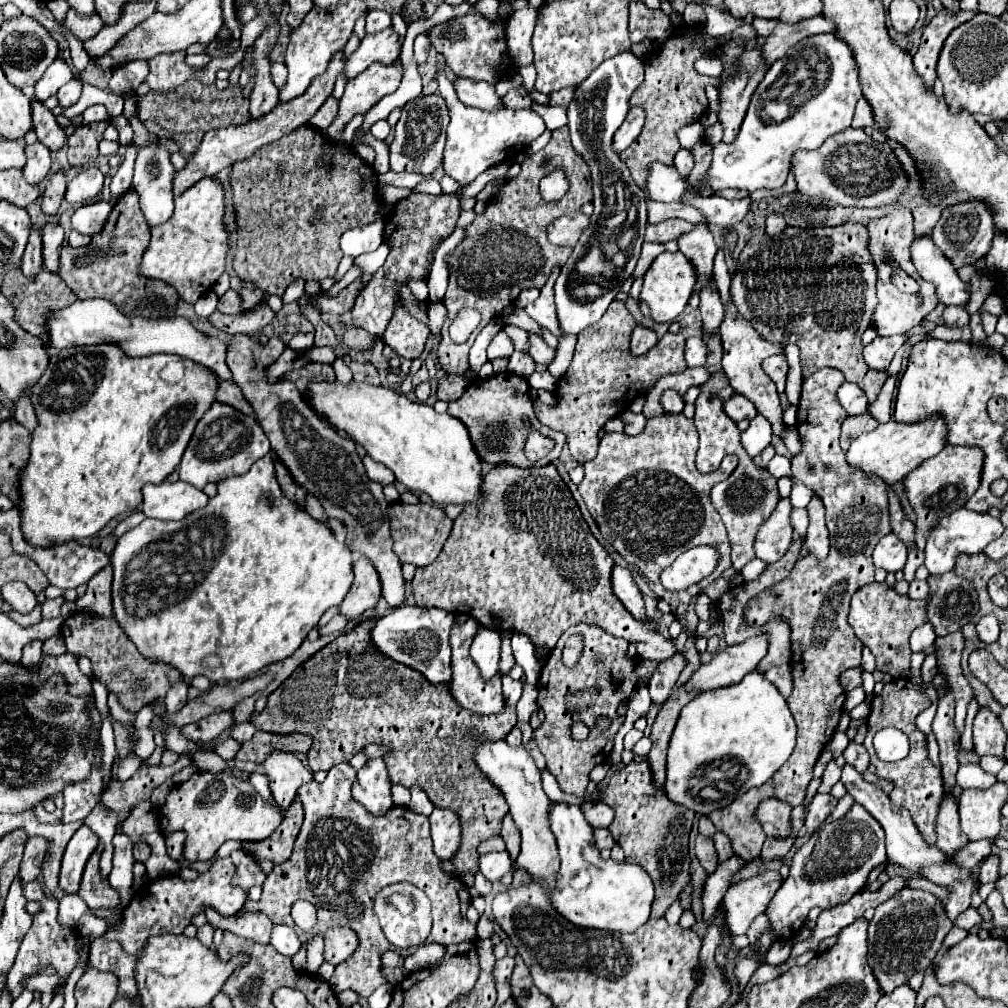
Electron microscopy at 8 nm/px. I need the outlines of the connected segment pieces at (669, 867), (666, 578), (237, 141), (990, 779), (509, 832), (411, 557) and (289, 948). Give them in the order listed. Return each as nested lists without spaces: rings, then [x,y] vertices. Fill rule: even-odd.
[[[646,761],[630,763],[616,771],[610,785],[590,793],[590,799],[604,801],[616,811],[608,829],[614,841],[624,849],[626,861],[646,867],[656,889],[652,917],[662,917],[664,911],[678,899],[682,887],[690,881],[688,835],[696,817],[694,811],[686,811],[686,807],[678,807],[678,803],[670,803],[670,799],[666,799],[664,787],[658,787],[654,777],[650,777],[650,765]]]
[[[698,545],[690,551],[684,551],[666,571],[660,575],[660,583],[668,591],[684,591],[690,585],[696,585],[708,577],[718,565],[718,551],[714,547]]]
[[[342,53],[334,55],[334,59],[328,65],[328,71],[320,77],[316,77],[312,81],[312,85],[308,87],[308,91],[304,91],[300,97],[288,101],[288,103],[278,103],[270,113],[262,115],[262,119],[250,119],[248,123],[244,123],[242,127],[222,127],[222,129],[212,129],[204,135],[198,151],[194,155],[190,155],[186,159],[184,169],[174,173],[174,195],[182,195],[188,187],[192,187],[196,181],[200,181],[202,177],[214,177],[218,171],[222,171],[224,167],[230,167],[236,161],[242,161],[250,155],[254,155],[254,151],[258,151],[260,147],[290,135],[292,131],[296,131],[298,127],[306,125],[310,121],[310,117],[320,109],[320,105],[326,101],[326,97],[332,93],[334,89],[334,81],[336,75],[342,71],[344,63],[342,63]]]
[[[962,765],[956,773],[956,783],[962,789],[970,789],[980,787],[980,789],[988,789],[996,783],[994,775],[988,775],[980,769],[980,765]]]
[[[510,815],[504,817],[502,837],[504,837],[504,841],[506,841],[506,849],[508,849],[510,857],[516,859],[518,853],[520,853],[520,833],[518,833],[518,829],[516,829],[516,825],[514,825],[514,821],[512,821]]]
[[[402,501],[388,507],[390,523],[392,523],[392,539],[394,539],[394,553],[400,557],[402,563],[412,563],[416,567],[432,563],[446,537],[450,535],[452,521],[444,515],[444,509],[430,503],[418,503],[418,505],[406,505]]]
[[[272,925],[270,943],[272,943],[272,947],[278,953],[288,955],[288,957],[292,957],[300,949],[300,945],[302,945],[300,939],[298,939],[298,935],[294,933],[294,929],[286,927],[286,925]]]

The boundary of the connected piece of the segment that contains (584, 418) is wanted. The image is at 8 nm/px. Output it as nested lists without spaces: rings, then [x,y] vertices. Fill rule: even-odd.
[[[614,299],[604,317],[578,335],[574,359],[568,371],[558,379],[554,391],[556,405],[538,405],[536,417],[554,431],[566,435],[566,443],[572,459],[580,465],[594,459],[598,451],[598,431],[608,419],[622,415],[624,409],[638,397],[638,393],[648,393],[660,377],[670,373],[680,373],[686,369],[684,361],[684,335],[666,333],[646,355],[632,355],[630,335],[636,327],[632,313],[626,309],[624,301]],[[580,403],[580,405],[578,405]],[[614,409],[614,411],[612,411]]]

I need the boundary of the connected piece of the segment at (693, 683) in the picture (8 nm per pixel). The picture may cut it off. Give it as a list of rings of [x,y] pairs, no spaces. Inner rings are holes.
[[[760,633],[734,647],[726,647],[710,663],[704,663],[686,681],[686,687],[710,691],[742,681],[746,673],[758,667],[762,655],[768,653],[768,641],[770,641],[770,633]]]

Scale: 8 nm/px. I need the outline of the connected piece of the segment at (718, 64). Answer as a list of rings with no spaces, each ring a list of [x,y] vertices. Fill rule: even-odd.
[[[718,57],[702,58],[694,64],[694,67],[698,73],[702,75],[712,76],[713,70],[723,70],[722,62]]]

